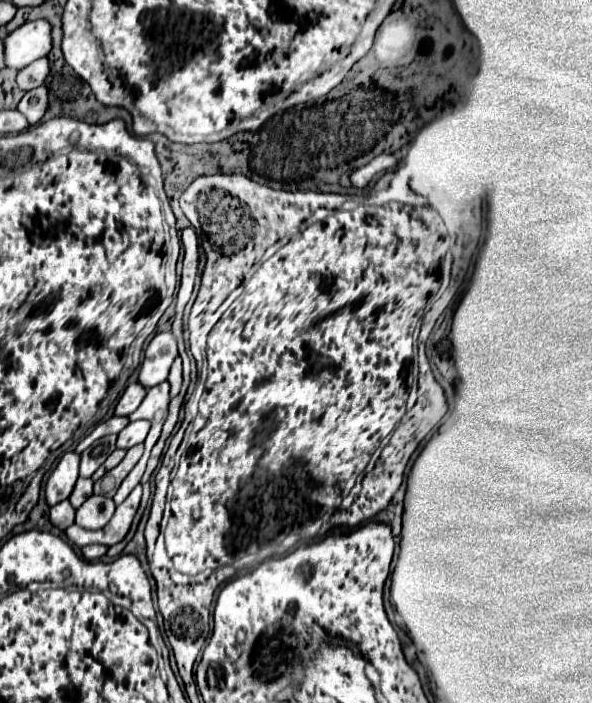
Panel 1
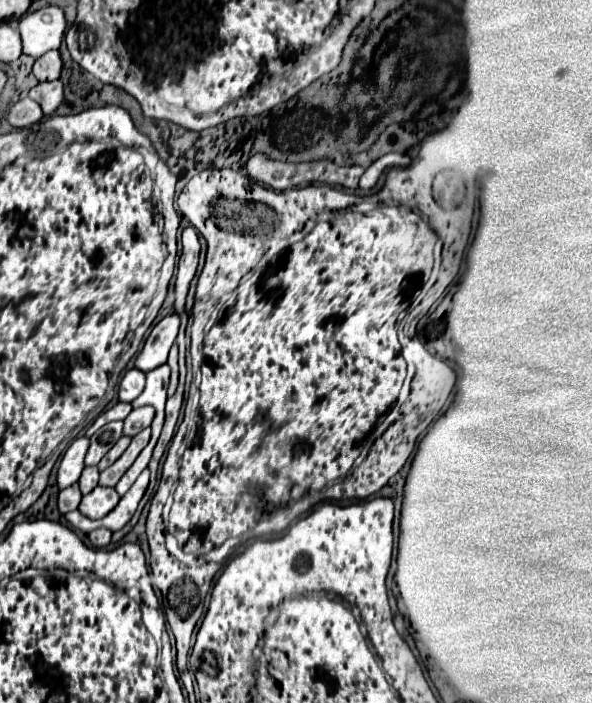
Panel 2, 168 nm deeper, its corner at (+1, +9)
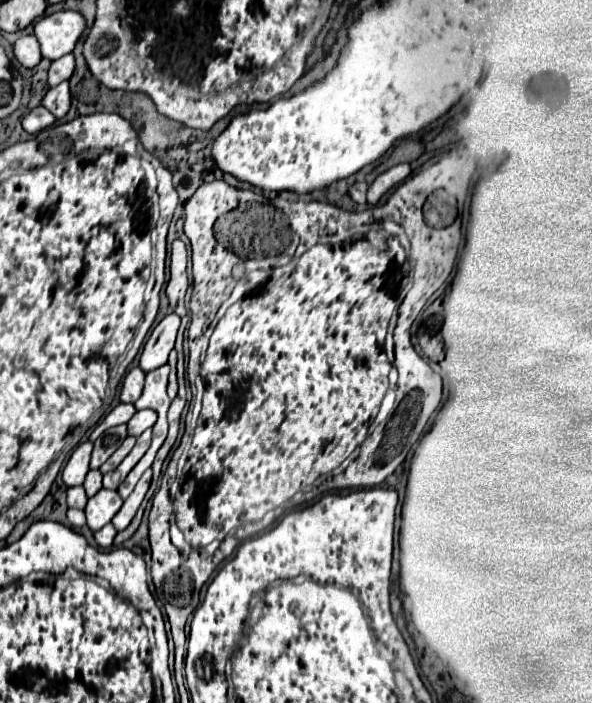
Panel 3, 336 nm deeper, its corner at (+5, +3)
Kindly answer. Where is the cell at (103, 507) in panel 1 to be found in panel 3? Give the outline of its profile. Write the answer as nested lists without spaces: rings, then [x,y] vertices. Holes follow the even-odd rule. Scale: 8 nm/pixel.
[[[100,489],[94,497],[88,499],[86,503],[86,519],[88,519],[88,527],[92,531],[102,529],[106,523],[112,521],[112,517],[120,511],[122,507],[122,497],[118,495],[118,491],[110,491],[110,489]]]

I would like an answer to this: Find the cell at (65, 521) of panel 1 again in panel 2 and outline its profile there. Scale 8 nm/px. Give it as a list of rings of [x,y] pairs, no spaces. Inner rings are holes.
[[[74,483],[74,485],[66,487],[66,489],[62,489],[60,495],[58,495],[58,507],[60,507],[60,513],[68,513],[68,511],[78,509],[80,499],[82,499],[82,493],[80,493],[78,483]]]

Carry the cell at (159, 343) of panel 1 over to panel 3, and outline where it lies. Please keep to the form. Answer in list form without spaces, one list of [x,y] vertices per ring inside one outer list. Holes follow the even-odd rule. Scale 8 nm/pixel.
[[[176,313],[166,315],[154,327],[154,331],[148,337],[148,341],[144,345],[144,351],[140,355],[140,369],[144,373],[154,371],[154,369],[162,367],[168,361],[168,353],[174,349],[178,327],[180,327],[180,317]]]

